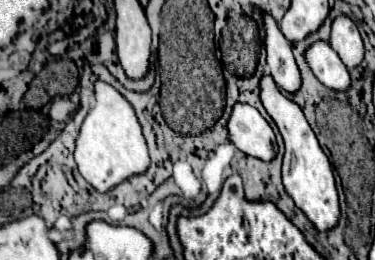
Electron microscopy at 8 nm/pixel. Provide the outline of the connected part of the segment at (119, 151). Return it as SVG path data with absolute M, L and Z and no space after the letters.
M104 80L94 82L94 104L88 110L80 134L76 138L74 158L80 174L98 190L106 192L118 182L140 174L150 164L146 140L132 104Z

